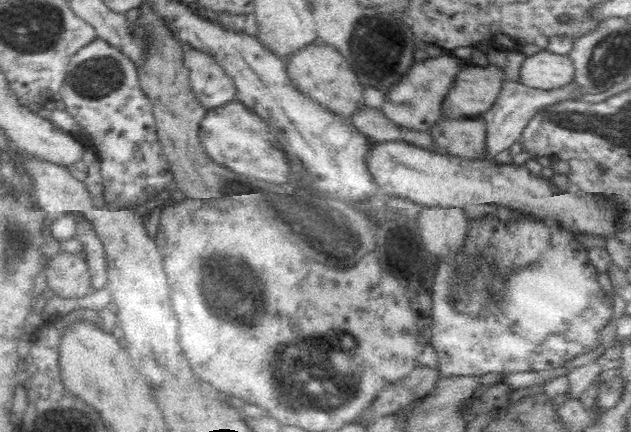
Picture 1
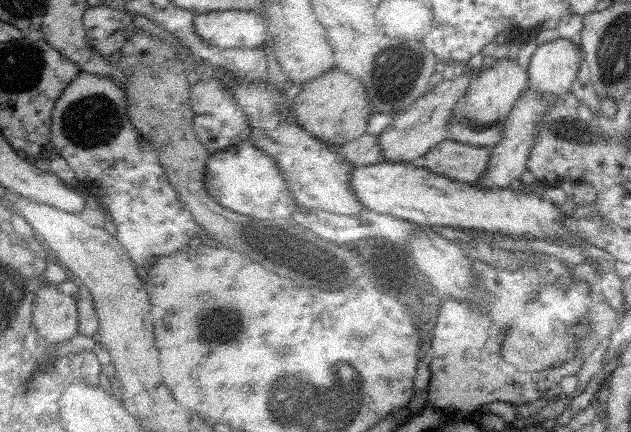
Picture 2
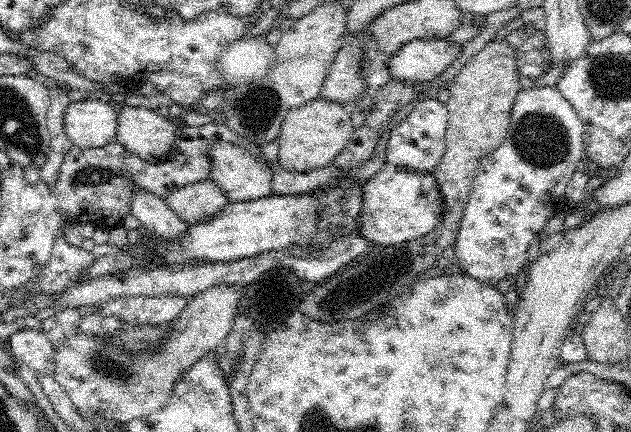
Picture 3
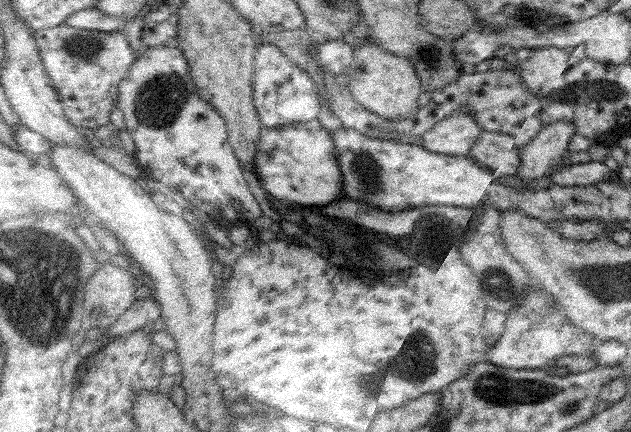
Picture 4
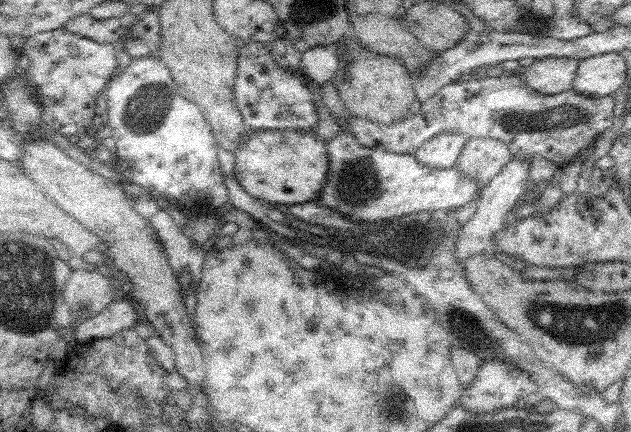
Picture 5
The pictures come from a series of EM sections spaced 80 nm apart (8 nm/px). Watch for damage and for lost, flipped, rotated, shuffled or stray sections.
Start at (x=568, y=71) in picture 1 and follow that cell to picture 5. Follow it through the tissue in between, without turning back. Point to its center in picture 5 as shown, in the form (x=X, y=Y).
(x=601, y=75)

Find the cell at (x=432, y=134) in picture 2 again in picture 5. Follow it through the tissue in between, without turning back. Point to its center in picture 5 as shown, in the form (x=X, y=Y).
(x=444, y=151)

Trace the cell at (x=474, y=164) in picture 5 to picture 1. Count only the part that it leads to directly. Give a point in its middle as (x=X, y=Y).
(x=468, y=139)

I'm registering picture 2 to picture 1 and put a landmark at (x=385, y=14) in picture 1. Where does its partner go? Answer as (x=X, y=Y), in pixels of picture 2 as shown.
(x=410, y=39)

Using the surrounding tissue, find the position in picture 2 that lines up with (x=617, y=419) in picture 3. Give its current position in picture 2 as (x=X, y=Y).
(x=48, y=404)

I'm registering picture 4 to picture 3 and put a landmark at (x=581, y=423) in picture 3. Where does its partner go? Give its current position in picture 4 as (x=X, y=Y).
(x=131, y=386)

